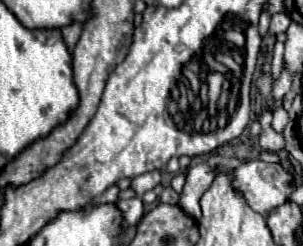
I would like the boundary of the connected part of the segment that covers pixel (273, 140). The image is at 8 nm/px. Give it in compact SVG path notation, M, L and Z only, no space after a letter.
M264 112L260 118L260 124L262 124L260 148L266 152L280 152L286 148L286 140L284 140L284 136L280 136L278 132L272 130L270 122L272 122L272 112Z

